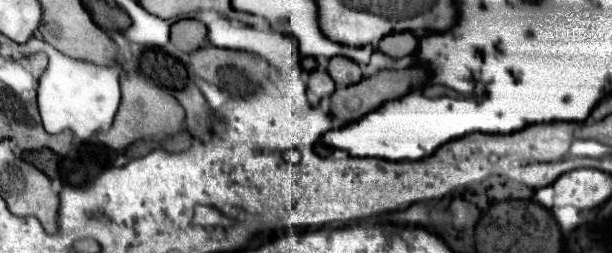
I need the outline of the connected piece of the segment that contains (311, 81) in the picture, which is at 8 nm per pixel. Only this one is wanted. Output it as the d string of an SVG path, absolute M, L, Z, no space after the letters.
M310 72L310 78L308 78L308 88L318 96L328 96L334 92L334 82L332 78L326 74L326 72Z

